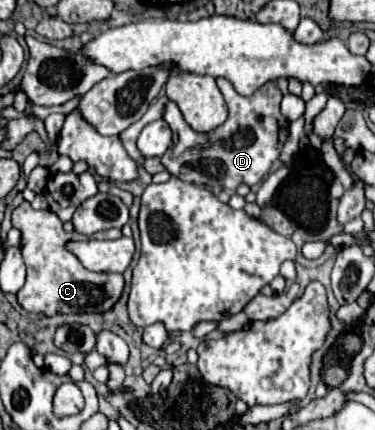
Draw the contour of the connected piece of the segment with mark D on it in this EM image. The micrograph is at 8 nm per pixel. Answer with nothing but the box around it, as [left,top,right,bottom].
[162,77,286,191]

